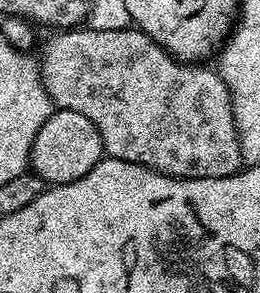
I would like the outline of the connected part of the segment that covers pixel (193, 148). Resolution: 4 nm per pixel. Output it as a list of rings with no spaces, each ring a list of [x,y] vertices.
[[[90,26],[59,30],[44,42],[41,55],[43,89],[49,94],[52,105],[56,109],[85,114],[85,118],[97,126],[107,156],[137,162],[182,180],[225,178],[240,171],[243,164],[227,83],[214,67],[203,67],[207,66],[176,60],[134,26],[121,30],[97,30]]]

